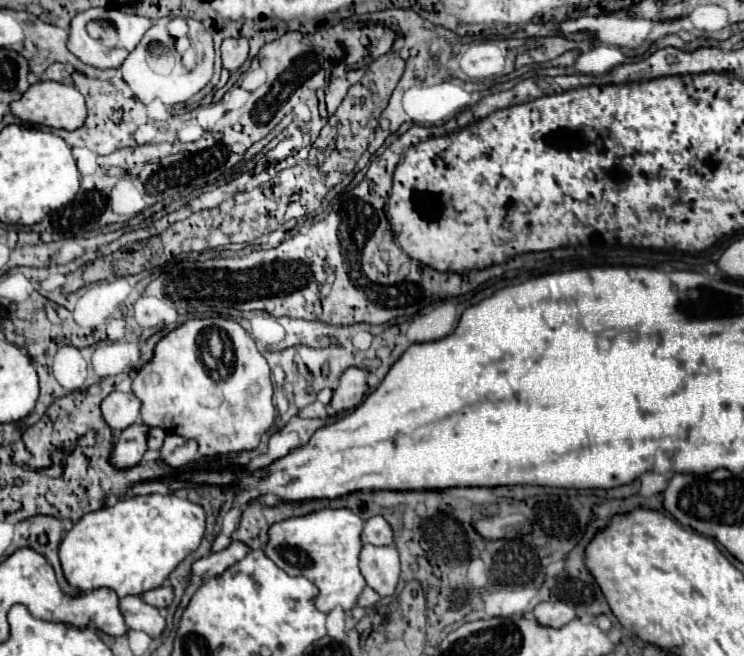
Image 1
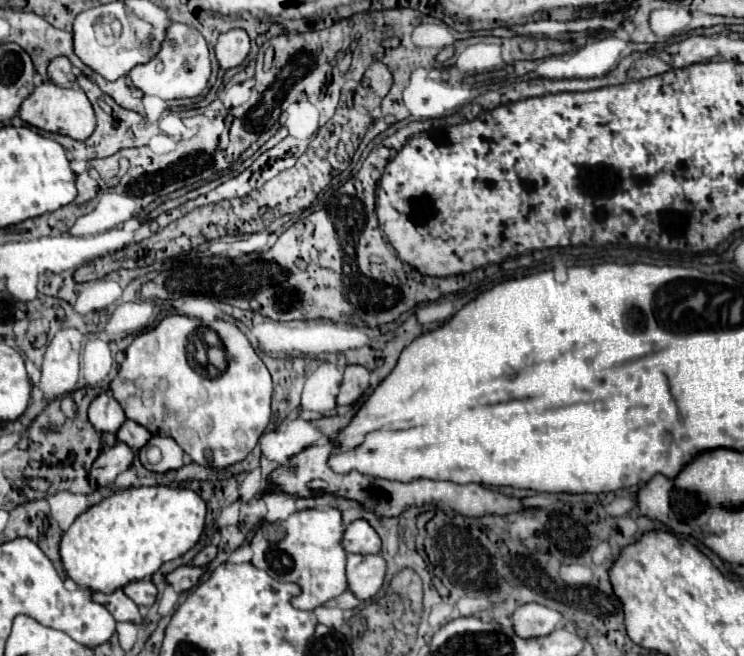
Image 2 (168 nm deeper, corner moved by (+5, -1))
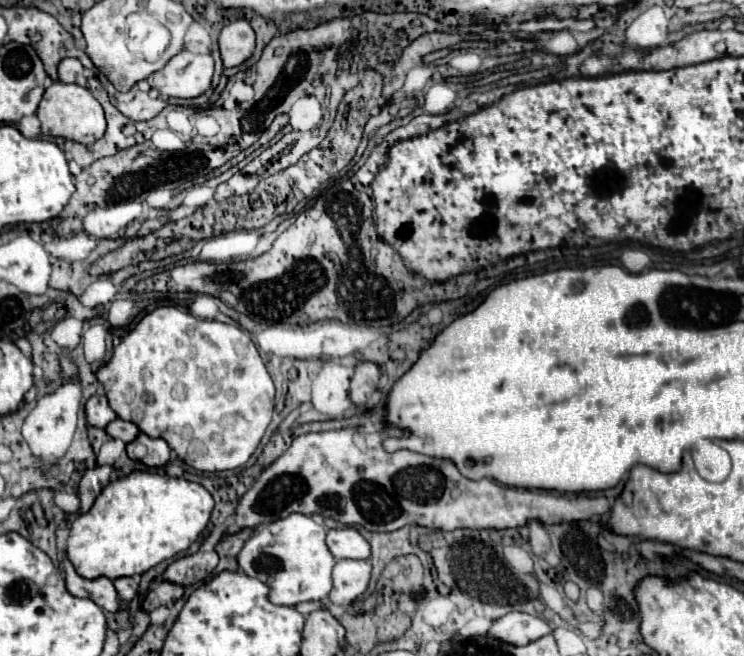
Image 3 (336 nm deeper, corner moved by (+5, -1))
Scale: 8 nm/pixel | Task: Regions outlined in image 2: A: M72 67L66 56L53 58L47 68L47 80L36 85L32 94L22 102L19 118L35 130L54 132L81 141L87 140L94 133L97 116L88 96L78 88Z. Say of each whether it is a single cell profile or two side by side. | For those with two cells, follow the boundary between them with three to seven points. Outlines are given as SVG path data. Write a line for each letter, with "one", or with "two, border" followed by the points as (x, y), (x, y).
A: two, border (47, 80), (52, 80), (61, 86), (77, 88)

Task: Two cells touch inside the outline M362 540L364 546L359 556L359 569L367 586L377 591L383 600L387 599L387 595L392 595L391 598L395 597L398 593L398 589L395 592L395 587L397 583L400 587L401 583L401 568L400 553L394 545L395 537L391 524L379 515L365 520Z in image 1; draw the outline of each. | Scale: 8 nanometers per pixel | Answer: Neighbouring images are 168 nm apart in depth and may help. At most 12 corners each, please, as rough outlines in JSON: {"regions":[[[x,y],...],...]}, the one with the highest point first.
{"regions":[[[384,517],[365,520],[362,540],[376,546],[394,545],[394,531]],[[364,544],[359,569],[367,586],[395,597],[400,587],[396,545]]]}

